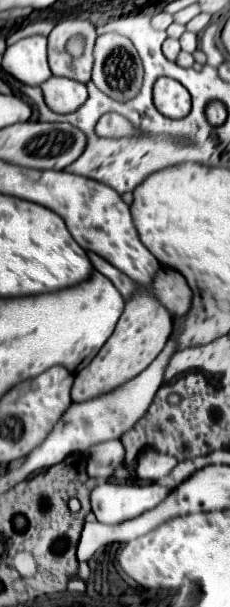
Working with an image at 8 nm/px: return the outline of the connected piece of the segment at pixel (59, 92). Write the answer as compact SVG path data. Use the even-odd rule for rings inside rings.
M51 76L45 84L41 84L45 94L45 104L57 114L75 112L87 100L87 88L81 82L69 78Z

